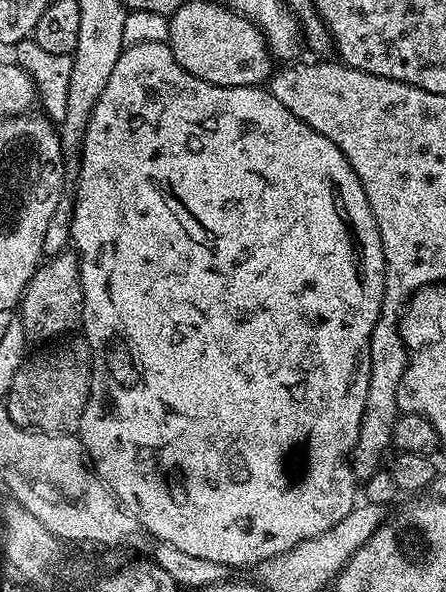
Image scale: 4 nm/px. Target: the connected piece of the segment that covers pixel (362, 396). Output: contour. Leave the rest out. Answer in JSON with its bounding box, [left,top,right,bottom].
[70,42,384,569]

